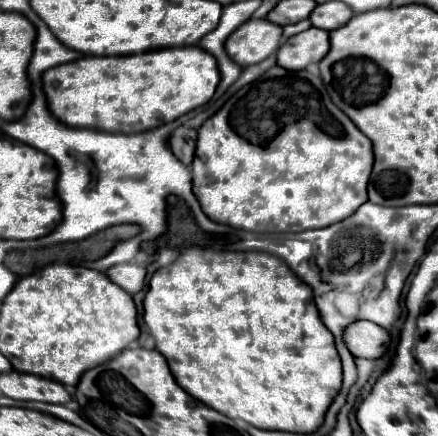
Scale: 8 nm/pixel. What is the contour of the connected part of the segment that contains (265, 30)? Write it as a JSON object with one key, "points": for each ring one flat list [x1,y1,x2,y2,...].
{"points":[[249,19,233,31,225,43,225,51,241,67,255,65,279,49,281,35,281,25,271,23,269,19]]}

